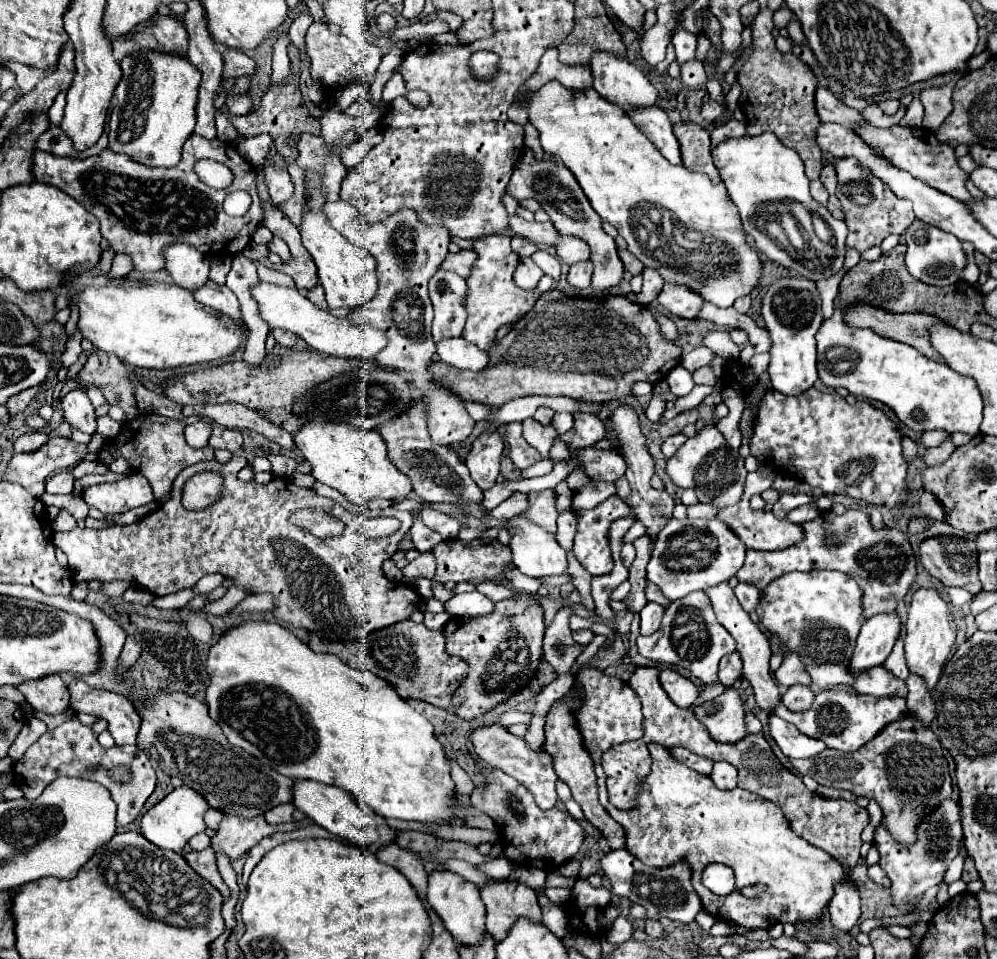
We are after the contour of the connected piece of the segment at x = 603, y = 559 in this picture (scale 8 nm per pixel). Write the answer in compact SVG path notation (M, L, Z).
M612 495L606 501L602 501L600 505L596 505L594 509L576 509L574 505L570 505L570 511L574 513L576 525L578 525L578 531L576 531L576 537L574 537L574 555L578 557L578 561L586 567L586 571L590 575L610 573L612 567L614 567L614 559L612 559L610 549L608 549L608 525L614 519L628 515L630 507L618 495Z

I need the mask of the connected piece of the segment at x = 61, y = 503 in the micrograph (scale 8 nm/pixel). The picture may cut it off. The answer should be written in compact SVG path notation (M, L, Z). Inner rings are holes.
M44 493L40 497L46 505L56 505L56 507L64 507L74 519L84 519L88 515L88 505L84 505L84 499L80 499L80 495L50 495Z

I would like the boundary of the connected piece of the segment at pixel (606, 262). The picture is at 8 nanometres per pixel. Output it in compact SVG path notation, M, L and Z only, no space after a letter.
M536 161L534 165L518 165L512 173L506 193L510 197L514 197L516 201L522 201L526 197L536 199L540 203L540 207L550 215L552 223L556 225L556 229L562 235L572 235L572 237L578 237L588 243L588 247L592 251L590 261L594 265L594 273L592 273L592 289L594 291L608 291L610 287L616 287L622 283L624 267L616 253L616 243L602 229L600 215L592 209L588 197L584 195L582 187L578 185L576 177L564 165L558 165L552 161L542 161L542 163Z

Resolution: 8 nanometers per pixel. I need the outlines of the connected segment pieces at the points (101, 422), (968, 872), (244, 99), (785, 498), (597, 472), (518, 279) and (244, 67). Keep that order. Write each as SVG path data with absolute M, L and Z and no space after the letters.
M102 415L96 421L98 421L98 429L96 431L102 433L104 437L114 437L120 431L120 423L114 421L114 419L110 419L108 415Z
M966 857L966 861L964 861L964 871L962 871L962 881L964 881L964 883L970 883L970 881L976 881L976 879L980 879L980 875L976 873L974 861L972 861L972 857Z
M248 95L236 97L236 99L228 101L226 105L228 105L228 109L230 109L230 113L232 113L232 115L246 115L248 111L252 111L252 101L250 101L250 97L248 97Z
M782 493L780 499L772 505L772 513L778 519L786 519L786 515L792 509L796 509L796 507L800 507L804 503L810 503L810 501L812 501L812 497L810 495L804 495L804 493Z
M588 447L580 457L592 481L616 481L626 473L626 461L614 449Z
M520 259L516 271L514 271L514 283L520 287L520 289L526 289L526 291L532 291L536 289L540 277L542 277L542 269L538 265L532 263L532 259Z
M226 49L222 53L224 59L224 79L226 77L242 77L256 71L256 63L252 57L248 57L244 51Z

